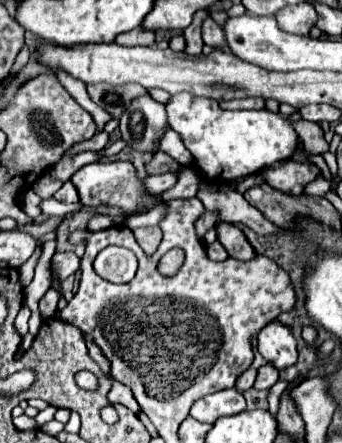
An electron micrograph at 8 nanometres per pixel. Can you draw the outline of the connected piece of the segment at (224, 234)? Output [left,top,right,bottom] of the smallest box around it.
[218,223,256,261]

